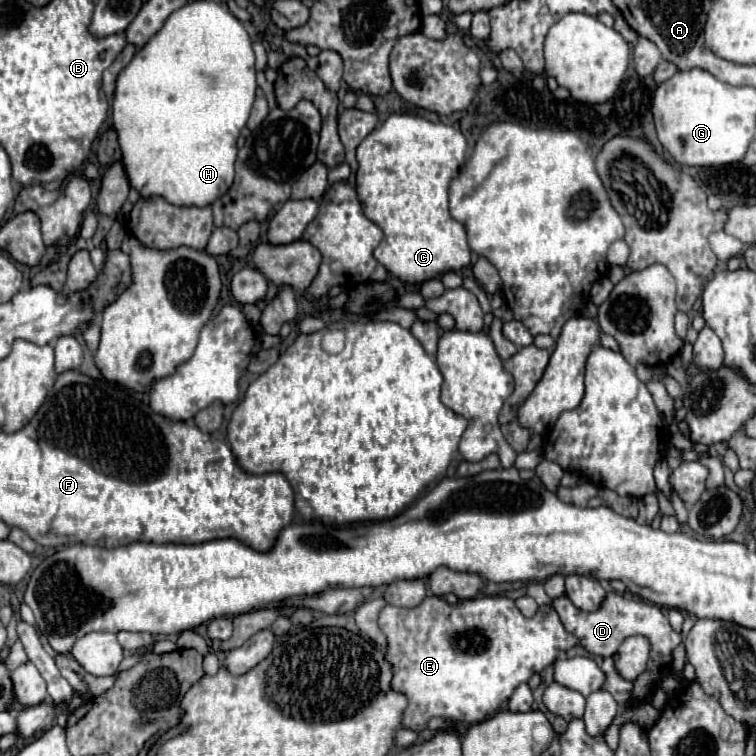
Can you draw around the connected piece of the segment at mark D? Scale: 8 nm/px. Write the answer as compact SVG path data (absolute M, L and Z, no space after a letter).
M607 593L603 603L599 605L597 611L581 611L577 609L567 597L557 597L553 599L553 609L557 609L557 615L563 623L563 627L573 633L579 643L585 647L587 653L591 655L601 655L601 657L611 657L617 647L633 635L641 635L647 637L651 643L651 655L649 655L649 663L645 673L641 673L637 677L637 681L633 681L633 691L631 691L631 703L629 705L639 705L645 703L649 699L649 695L657 689L657 685L661 683L663 677L673 673L673 651L683 643L683 635L673 631L673 627L669 625L669 619L663 615L663 611L647 601L639 601L639 599L631 599L627 595L619 595L619 593Z

